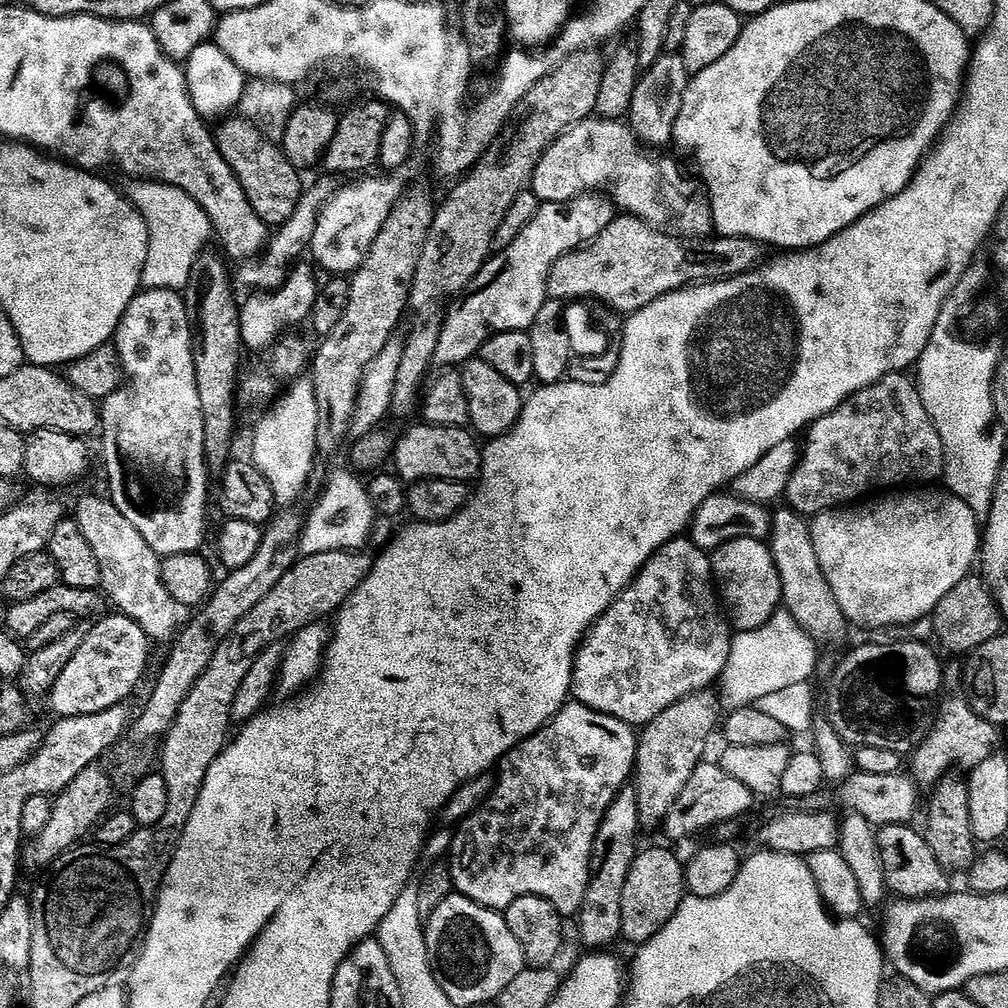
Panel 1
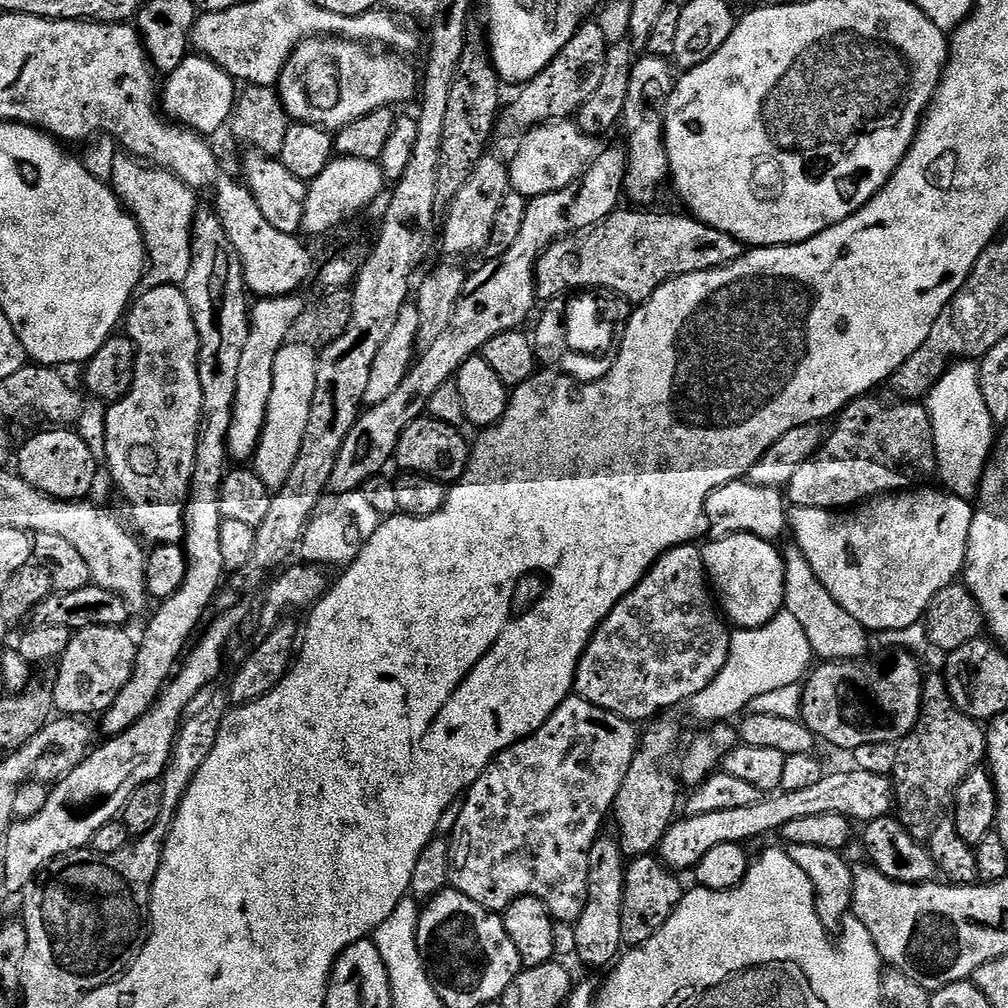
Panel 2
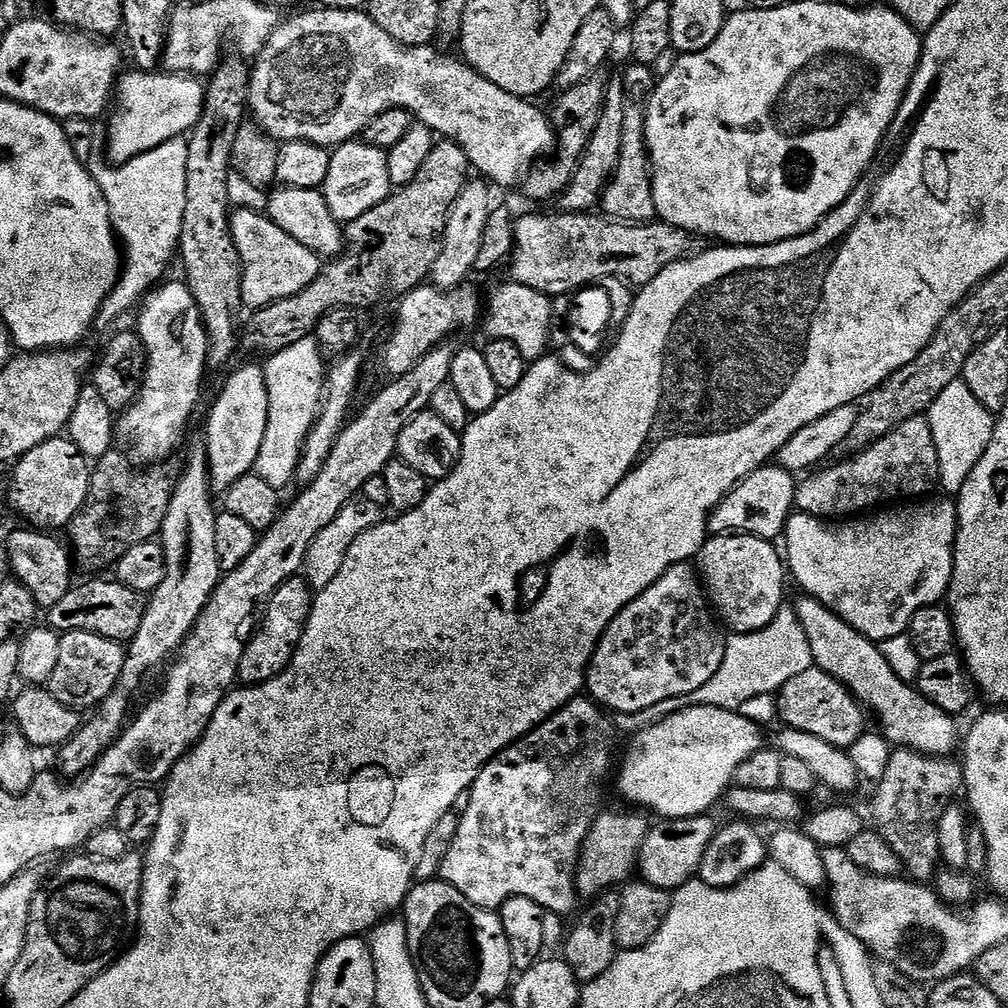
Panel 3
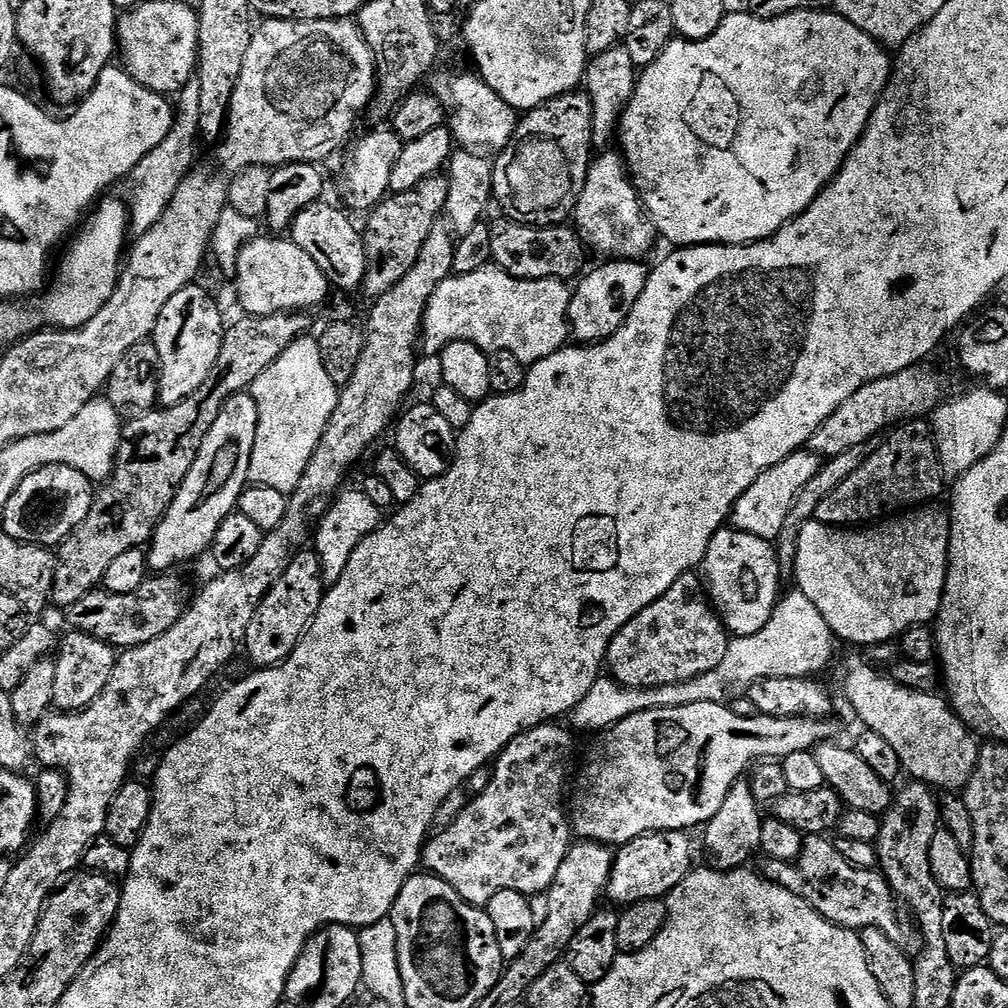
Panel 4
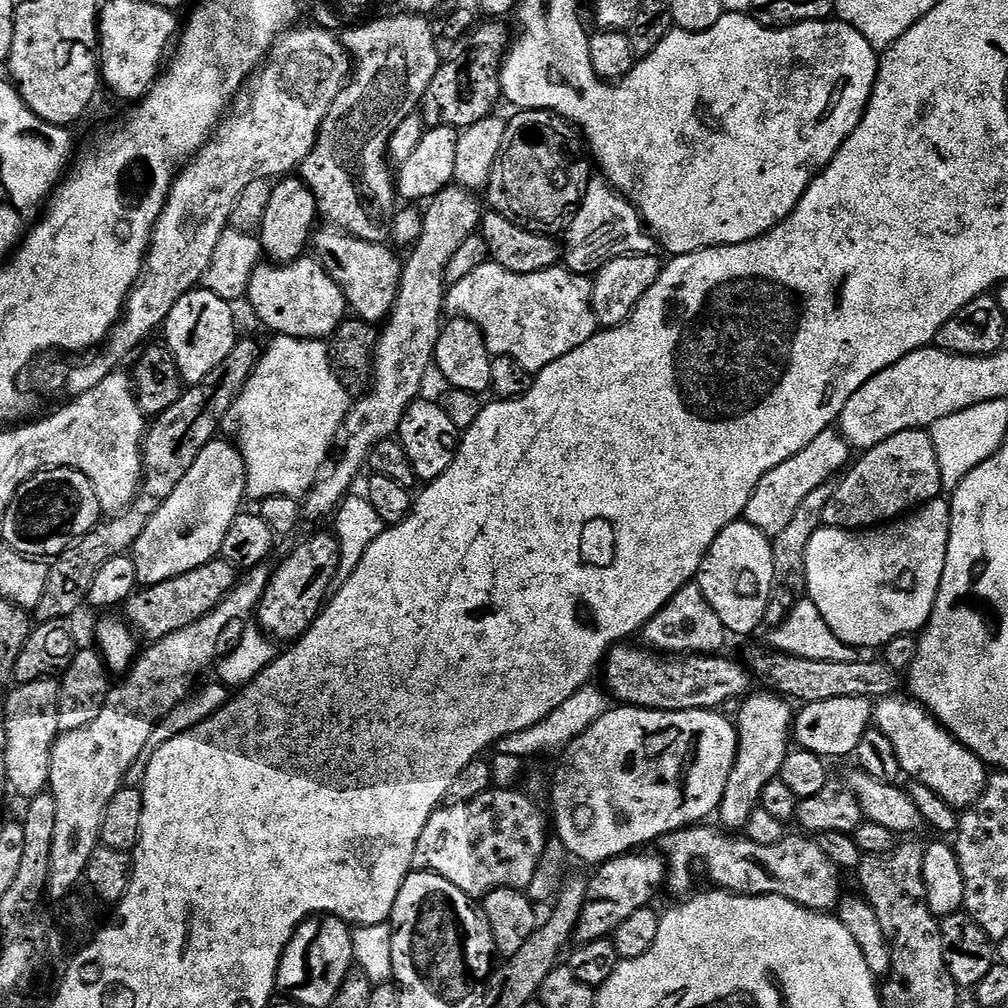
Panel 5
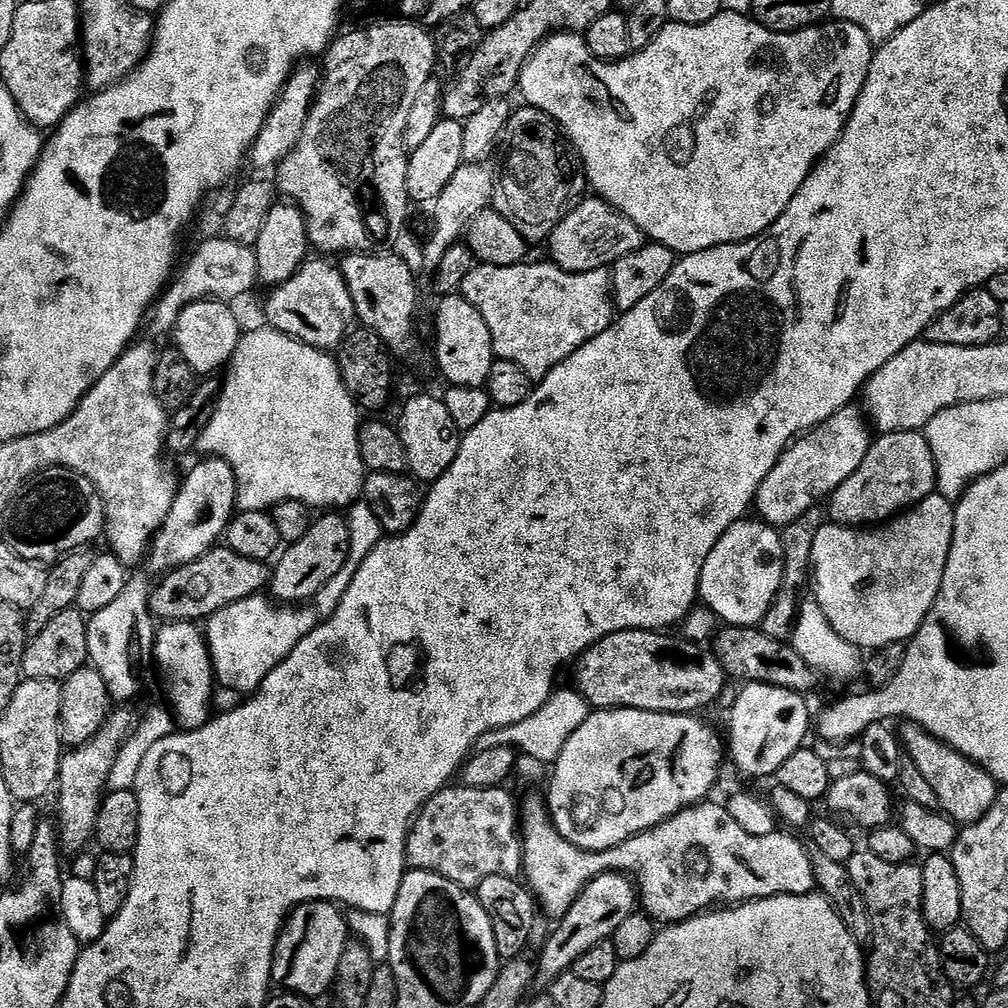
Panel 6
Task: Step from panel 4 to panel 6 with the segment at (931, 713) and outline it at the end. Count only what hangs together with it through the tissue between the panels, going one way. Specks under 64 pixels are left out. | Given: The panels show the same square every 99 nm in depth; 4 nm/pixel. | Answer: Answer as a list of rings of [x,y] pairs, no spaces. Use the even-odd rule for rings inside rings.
[[[905,723],[901,728],[904,729],[899,729],[898,735],[907,759],[912,760],[919,774],[922,774],[922,778],[926,778],[931,789],[934,790],[939,811],[960,826],[973,824],[982,819],[986,810],[990,810],[990,806],[994,806],[996,801],[998,795],[996,779],[985,768],[973,764],[942,741],[935,740],[929,732],[925,732],[917,724]]]

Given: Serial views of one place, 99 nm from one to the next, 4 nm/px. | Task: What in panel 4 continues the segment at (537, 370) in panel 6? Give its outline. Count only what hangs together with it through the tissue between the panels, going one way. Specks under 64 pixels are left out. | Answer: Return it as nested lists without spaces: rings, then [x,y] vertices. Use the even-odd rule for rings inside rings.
[[[499,266],[479,268],[461,276],[453,274],[442,281],[424,312],[422,348],[436,358],[448,344],[466,340],[496,354],[511,352],[522,361],[535,362],[569,343],[568,311],[572,300],[574,304],[571,283],[524,280]]]

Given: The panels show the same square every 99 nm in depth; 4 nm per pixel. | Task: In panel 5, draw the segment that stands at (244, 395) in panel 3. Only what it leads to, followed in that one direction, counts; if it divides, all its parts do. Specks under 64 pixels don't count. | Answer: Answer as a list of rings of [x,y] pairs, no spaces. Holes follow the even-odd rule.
[[[217,438],[212,440],[202,450],[202,454],[183,473],[173,485],[171,494],[152,513],[148,524],[138,538],[138,542],[132,549],[132,557],[135,562],[135,570],[138,573],[137,585],[149,588],[158,585],[159,582],[169,581],[178,574],[189,573],[198,566],[206,565],[215,559],[221,550],[222,542],[225,541],[226,531],[233,524],[236,515],[239,515],[245,501],[245,462],[236,447]]]

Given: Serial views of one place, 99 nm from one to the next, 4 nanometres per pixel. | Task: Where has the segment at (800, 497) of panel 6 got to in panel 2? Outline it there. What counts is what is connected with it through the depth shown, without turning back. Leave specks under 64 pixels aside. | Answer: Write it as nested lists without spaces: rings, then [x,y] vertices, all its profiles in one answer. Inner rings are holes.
[[[741,478],[714,490],[714,494],[706,498],[704,518],[707,531],[712,531],[713,537],[732,536],[736,532],[745,532],[763,540],[776,542],[789,527],[790,508],[781,489],[758,486],[747,478]]]

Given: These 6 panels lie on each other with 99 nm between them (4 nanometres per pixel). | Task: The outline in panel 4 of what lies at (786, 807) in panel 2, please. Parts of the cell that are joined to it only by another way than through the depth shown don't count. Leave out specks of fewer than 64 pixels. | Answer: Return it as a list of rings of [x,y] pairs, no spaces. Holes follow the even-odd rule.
[[[687,831],[683,832],[647,832],[645,836],[634,838],[629,844],[623,845],[615,855],[610,882],[608,883],[607,899],[619,906],[637,904],[643,900],[658,900],[667,897],[668,893],[686,878],[694,867],[692,861],[692,840]]]

